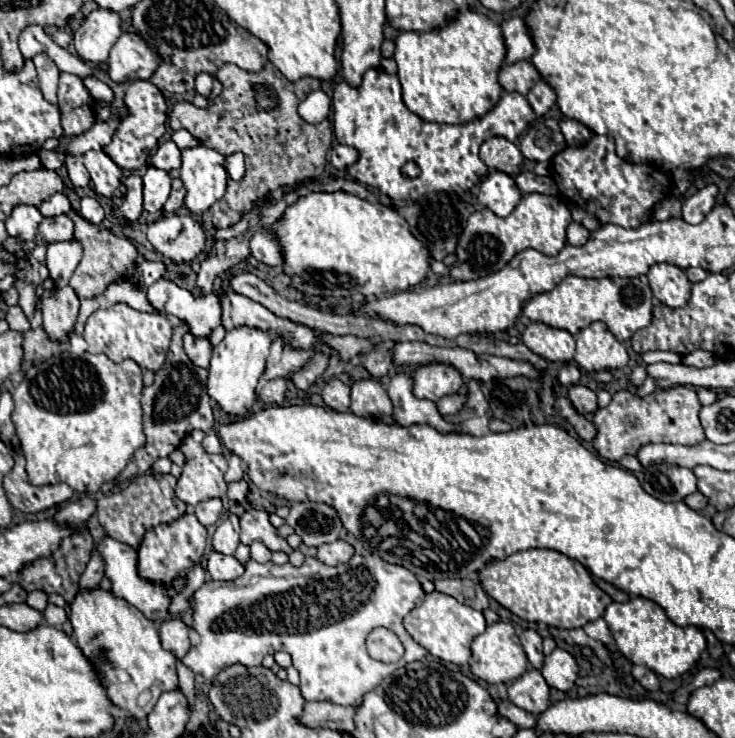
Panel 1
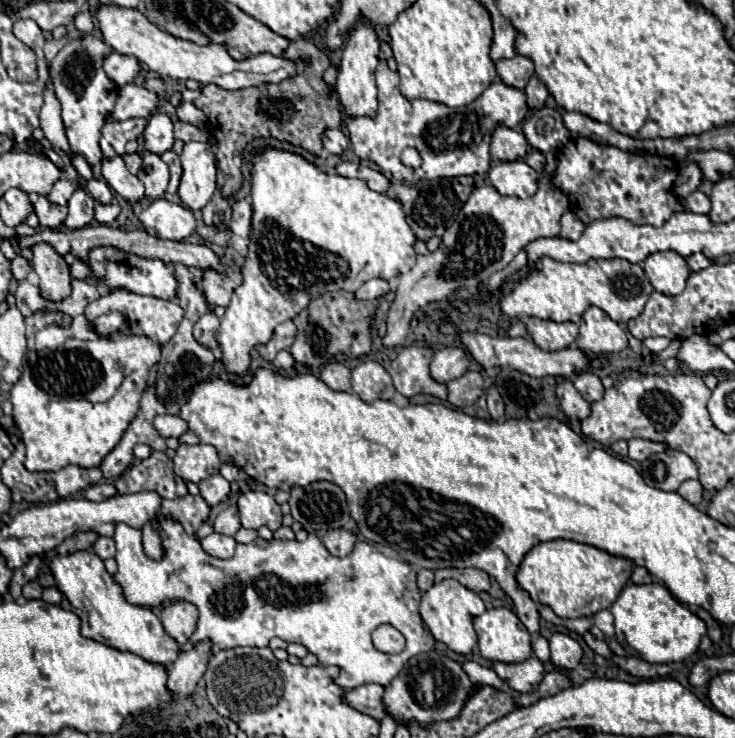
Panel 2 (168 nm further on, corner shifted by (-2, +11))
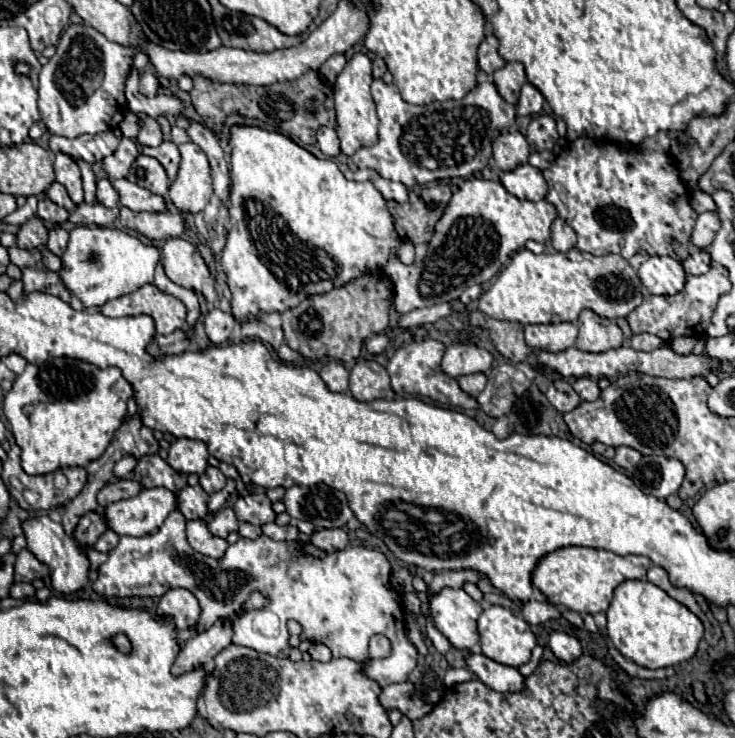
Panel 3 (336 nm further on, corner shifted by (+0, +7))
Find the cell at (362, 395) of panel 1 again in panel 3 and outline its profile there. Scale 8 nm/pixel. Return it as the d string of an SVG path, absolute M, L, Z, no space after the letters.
M358 359L350 371L350 393L358 401L374 401L386 397L390 391L390 377L376 361Z

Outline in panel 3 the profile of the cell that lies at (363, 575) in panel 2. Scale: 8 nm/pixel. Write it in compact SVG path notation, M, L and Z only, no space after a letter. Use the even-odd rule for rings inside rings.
M172 511L164 525L154 535L144 537L120 537L120 543L108 553L106 563L98 567L98 579L92 583L92 589L102 597L160 597L170 587L184 587L190 593L196 595L200 601L202 613L198 619L198 631L206 631L218 617L234 615L234 637L232 643L246 645L254 651L268 653L274 657L287 658L291 647L289 646L290 634L286 629L288 619L296 619L304 631L302 639L324 643L332 649L334 657L348 657L354 661L366 663L366 675L374 681L378 681L382 687L390 683L402 683L408 679L412 669L416 667L418 651L406 637L406 625L404 625L404 613L402 613L402 601L396 589L390 585L390 563L388 559L374 549L366 547L346 547L342 551L330 553L324 559L314 559L302 551L302 545L296 541L272 541L266 535L260 535L258 539L238 539L234 545L230 545L220 559L212 559L206 555L200 555L194 551L186 541L186 519L180 511ZM252 591L262 591L266 597L272 599L272 605L264 607L262 613L274 613L278 617L278 631L270 633L270 623L266 619L258 619L260 611L248 611L244 615L238 615L242 603ZM374 635L388 637L392 651L384 659L368 659L368 641Z

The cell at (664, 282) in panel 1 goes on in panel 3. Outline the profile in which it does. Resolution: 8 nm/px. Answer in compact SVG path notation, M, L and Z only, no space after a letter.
M660 255L646 257L638 269L638 277L652 295L676 295L684 289L686 281L686 273L680 261Z

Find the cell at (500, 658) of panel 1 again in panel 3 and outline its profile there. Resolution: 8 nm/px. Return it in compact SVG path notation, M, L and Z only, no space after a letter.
M500 605L482 611L478 631L482 635L482 653L508 667L524 665L536 647L536 637L530 625Z

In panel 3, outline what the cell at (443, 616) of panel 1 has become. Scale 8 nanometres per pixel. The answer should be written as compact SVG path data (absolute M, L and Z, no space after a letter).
M442 589L430 599L430 611L438 631L444 633L456 649L470 649L480 641L476 619L482 607L464 589Z

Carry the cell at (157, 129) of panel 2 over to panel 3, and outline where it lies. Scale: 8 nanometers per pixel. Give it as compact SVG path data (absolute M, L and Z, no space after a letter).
M144 117L144 123L142 123L136 139L140 145L148 145L148 147L160 145L162 143L162 131L160 131L158 121L154 117Z

